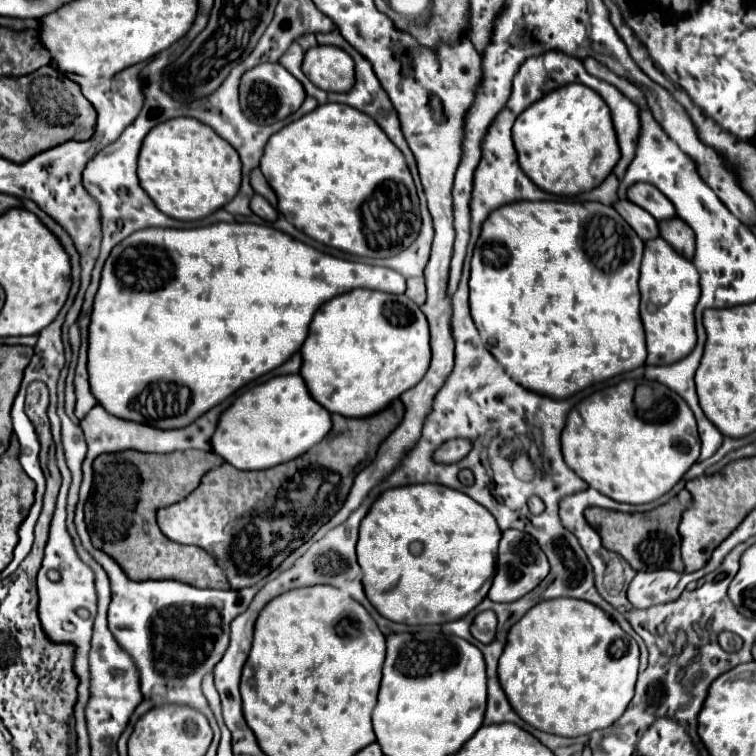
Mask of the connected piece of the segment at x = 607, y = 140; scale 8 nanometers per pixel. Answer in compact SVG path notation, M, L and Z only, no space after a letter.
M570 83L552 89L524 109L512 127L514 147L522 171L544 191L554 195L578 195L598 187L620 159L610 109L596 91Z

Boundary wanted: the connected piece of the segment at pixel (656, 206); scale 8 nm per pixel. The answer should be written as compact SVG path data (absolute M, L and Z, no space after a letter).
M634 183L628 189L628 199L636 205L640 205L642 209L646 209L656 221L674 217L674 205L668 201L668 197L664 193L660 193L656 187L652 187L650 183Z

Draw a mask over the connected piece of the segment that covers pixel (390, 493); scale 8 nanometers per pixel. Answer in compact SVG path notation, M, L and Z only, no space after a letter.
M420 483L420 485L404 485L404 487L394 487L384 491L370 507L368 515L360 523L360 539L358 539L358 563L362 567L362 583L368 601L376 607L376 611L396 623L406 623L406 625L428 625L428 623L448 623L464 617L468 611L472 611L488 593L494 569L496 569L496 553L498 553L498 541L500 541L500 527L496 525L494 515L482 507L480 503L472 501L466 493L444 487L444 485L434 485L434 483Z

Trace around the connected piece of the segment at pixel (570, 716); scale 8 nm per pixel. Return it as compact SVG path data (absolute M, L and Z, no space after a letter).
M548 599L510 627L498 677L510 705L528 725L560 737L580 737L622 717L634 697L638 667L638 643L630 643L630 635L608 613L580 599Z

